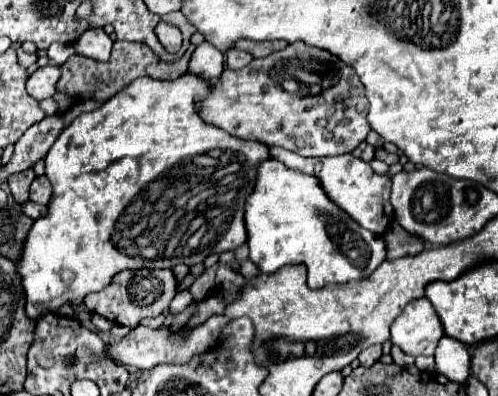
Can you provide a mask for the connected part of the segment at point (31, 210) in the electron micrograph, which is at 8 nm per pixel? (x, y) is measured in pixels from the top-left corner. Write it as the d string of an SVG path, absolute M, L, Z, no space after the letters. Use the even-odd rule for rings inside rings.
M34 202L22 204L22 212L24 212L26 216L30 216L32 220L34 220L34 218L40 218L40 216L44 216L44 214L48 214L46 206L40 206L40 204L34 204Z

